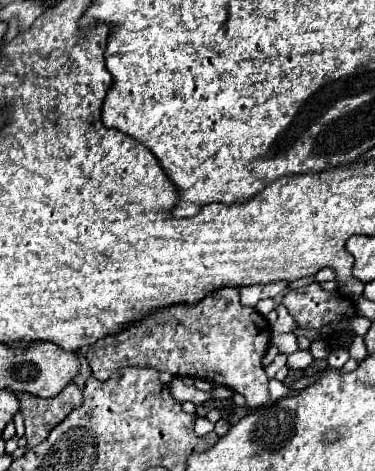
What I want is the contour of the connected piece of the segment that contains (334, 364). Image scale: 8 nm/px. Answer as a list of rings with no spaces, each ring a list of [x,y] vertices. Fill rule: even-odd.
[[[337,347],[337,349],[333,349],[331,355],[329,355],[329,359],[327,359],[327,363],[329,363],[331,369],[341,369],[347,361],[349,361],[349,351],[347,351],[347,347]]]

